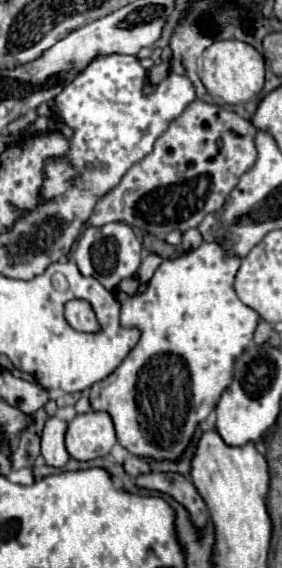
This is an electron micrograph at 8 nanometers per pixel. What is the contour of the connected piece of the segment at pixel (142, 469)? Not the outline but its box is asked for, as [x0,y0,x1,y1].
[123,457,151,477]

